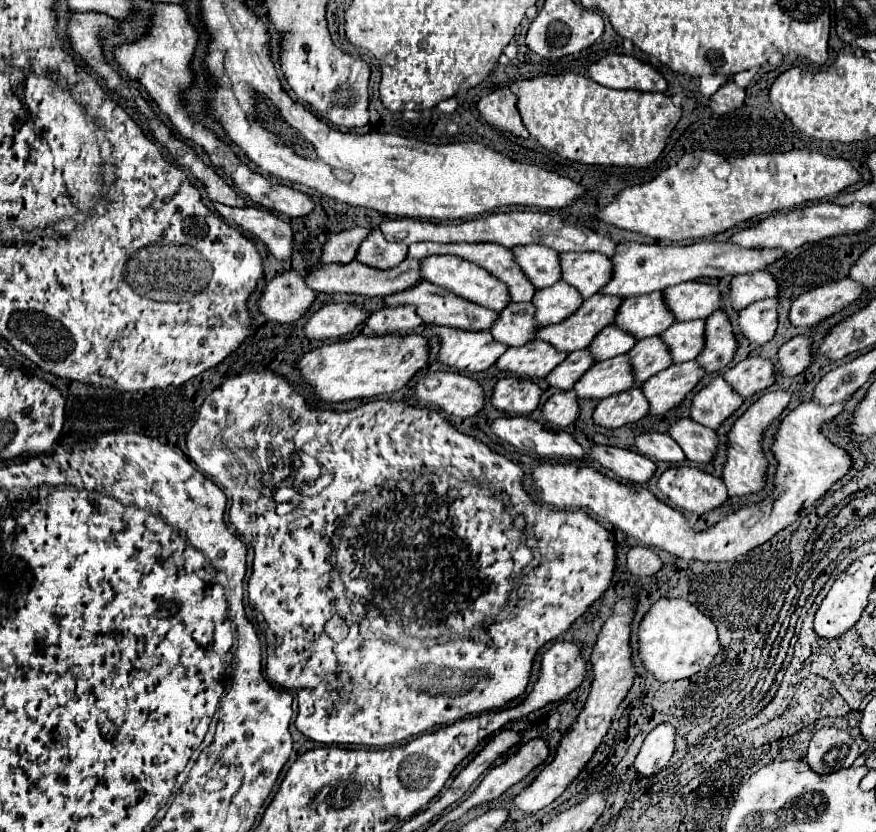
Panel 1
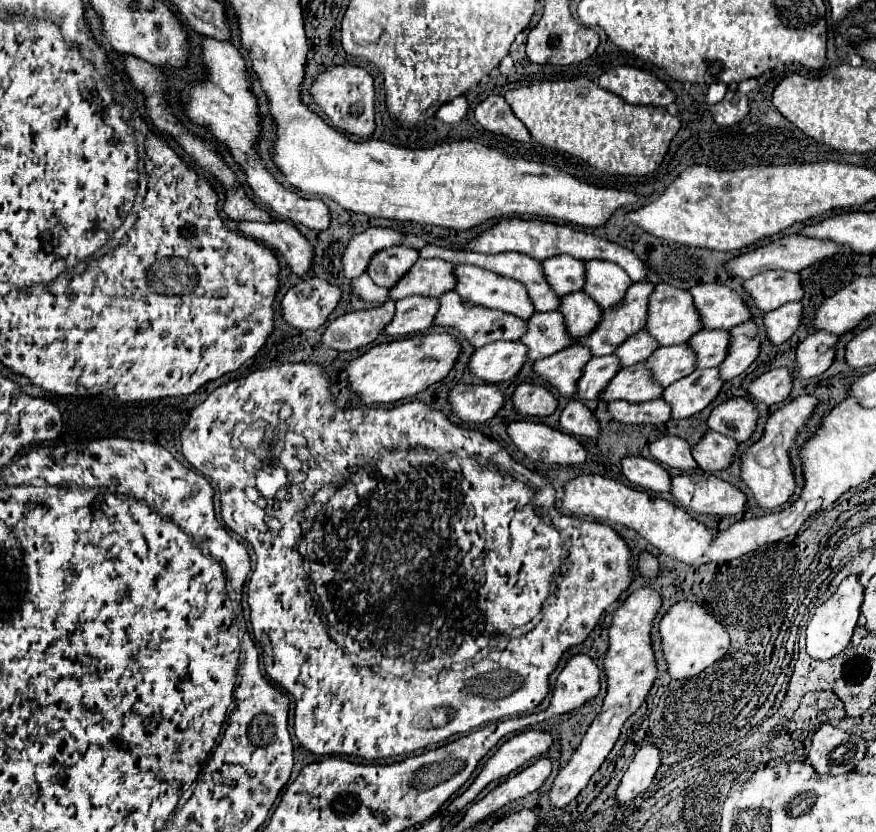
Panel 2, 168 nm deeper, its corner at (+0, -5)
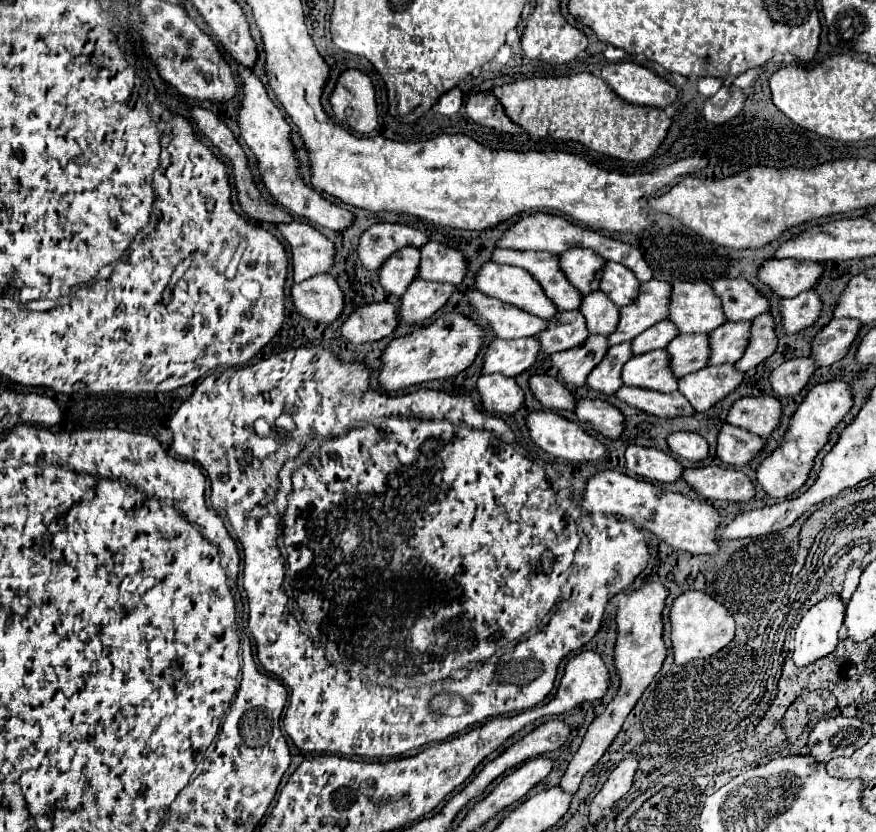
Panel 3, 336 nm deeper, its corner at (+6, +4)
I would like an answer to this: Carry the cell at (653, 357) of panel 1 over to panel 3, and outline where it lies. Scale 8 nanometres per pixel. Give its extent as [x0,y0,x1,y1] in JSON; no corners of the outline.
[665,334,709,378]

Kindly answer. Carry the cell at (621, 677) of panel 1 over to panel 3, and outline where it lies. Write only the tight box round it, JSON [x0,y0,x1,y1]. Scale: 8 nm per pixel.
[559,582,667,794]

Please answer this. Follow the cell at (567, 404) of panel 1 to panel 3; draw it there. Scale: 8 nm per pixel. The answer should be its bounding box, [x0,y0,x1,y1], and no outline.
[575,398,625,438]

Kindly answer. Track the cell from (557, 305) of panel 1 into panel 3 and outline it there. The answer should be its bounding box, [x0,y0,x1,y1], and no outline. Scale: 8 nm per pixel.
[579,290,619,336]

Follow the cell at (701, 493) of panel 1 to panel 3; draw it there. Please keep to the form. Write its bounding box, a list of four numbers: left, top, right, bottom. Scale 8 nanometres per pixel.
[681,466,755,502]

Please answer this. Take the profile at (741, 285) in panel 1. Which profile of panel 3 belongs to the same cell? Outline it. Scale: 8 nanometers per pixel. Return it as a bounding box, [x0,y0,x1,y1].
[757,258,823,298]

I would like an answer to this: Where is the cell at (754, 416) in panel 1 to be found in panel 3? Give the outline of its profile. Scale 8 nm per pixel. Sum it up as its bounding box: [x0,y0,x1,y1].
[755,380,851,500]

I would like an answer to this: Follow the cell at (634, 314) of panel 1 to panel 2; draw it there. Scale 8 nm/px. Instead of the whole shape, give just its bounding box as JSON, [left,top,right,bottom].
[647,283,703,345]

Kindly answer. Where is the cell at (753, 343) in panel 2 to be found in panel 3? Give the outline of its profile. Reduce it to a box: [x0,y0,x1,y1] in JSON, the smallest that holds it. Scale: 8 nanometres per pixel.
[733,314,777,372]

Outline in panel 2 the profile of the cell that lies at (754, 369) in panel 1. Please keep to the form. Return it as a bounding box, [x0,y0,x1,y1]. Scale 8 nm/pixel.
[749,367,793,405]

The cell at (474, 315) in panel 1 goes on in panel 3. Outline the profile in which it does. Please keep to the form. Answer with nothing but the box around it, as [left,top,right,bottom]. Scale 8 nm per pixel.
[467,290,547,338]

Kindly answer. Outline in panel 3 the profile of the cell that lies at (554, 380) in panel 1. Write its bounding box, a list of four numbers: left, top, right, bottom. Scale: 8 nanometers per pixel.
[587,342,633,394]

